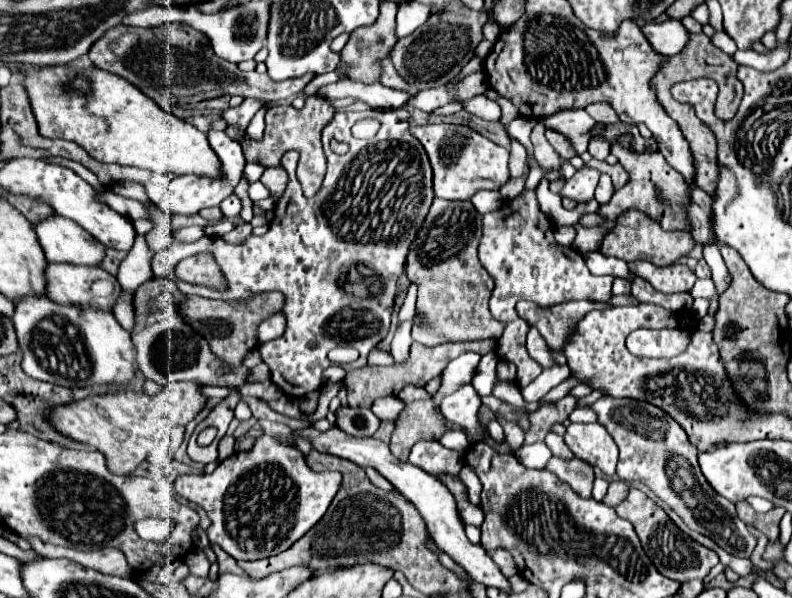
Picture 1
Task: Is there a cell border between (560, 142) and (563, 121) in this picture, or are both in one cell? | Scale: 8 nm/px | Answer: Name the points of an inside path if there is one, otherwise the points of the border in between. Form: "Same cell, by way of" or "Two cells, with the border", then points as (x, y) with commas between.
Two cells, with the border (546, 128), (553, 128), (555, 131), (566, 135), (571, 140), (578, 155)

